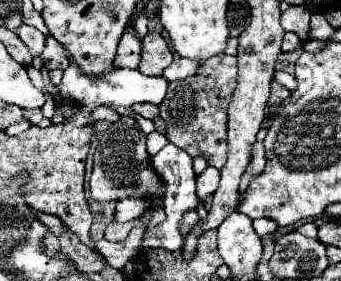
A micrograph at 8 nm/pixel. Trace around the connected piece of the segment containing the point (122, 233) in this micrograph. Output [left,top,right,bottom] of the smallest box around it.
[104,219,138,241]

